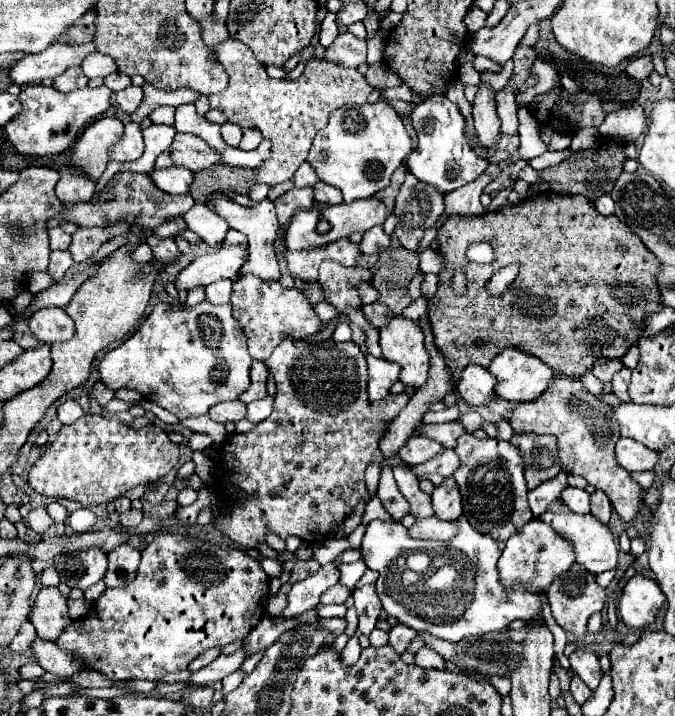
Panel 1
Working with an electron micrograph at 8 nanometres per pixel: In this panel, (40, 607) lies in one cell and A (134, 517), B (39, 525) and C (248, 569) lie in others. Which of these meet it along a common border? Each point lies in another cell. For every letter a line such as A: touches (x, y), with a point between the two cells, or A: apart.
A: apart
B: apart
C: touches (63, 631)

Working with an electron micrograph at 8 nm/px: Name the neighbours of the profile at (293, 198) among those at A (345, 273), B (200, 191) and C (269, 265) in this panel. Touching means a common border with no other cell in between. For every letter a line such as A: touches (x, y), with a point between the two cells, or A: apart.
A: apart
B: apart
C: touches (276, 214)

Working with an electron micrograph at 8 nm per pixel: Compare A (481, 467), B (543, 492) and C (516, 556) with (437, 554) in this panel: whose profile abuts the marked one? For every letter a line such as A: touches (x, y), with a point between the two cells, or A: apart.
A: touches (477, 530)
B: apart
C: touches (501, 580)

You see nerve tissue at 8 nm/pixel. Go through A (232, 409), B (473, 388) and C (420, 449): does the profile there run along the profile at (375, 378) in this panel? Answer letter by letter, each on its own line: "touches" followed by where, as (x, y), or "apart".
A: apart
B: apart
C: apart

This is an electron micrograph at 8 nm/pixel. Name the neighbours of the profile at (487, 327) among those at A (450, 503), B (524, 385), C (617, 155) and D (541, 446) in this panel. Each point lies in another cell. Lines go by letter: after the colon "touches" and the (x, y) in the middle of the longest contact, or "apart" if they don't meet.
A: apart
B: touches (528, 354)
C: touches (573, 193)
D: apart

